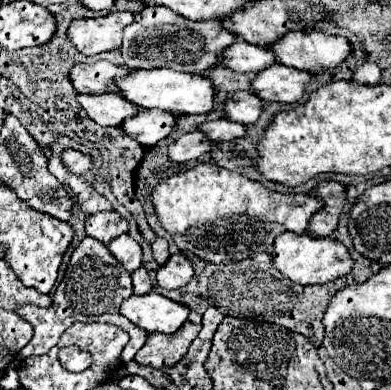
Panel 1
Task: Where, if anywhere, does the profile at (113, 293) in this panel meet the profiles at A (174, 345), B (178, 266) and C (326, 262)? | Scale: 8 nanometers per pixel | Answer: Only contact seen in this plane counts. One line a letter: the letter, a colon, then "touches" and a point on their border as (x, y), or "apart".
A: touches (140, 347)
B: apart
C: apart

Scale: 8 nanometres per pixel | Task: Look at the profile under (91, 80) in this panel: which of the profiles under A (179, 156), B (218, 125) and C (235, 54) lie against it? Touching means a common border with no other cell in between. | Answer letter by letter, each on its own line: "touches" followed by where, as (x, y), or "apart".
A: apart
B: apart
C: apart

